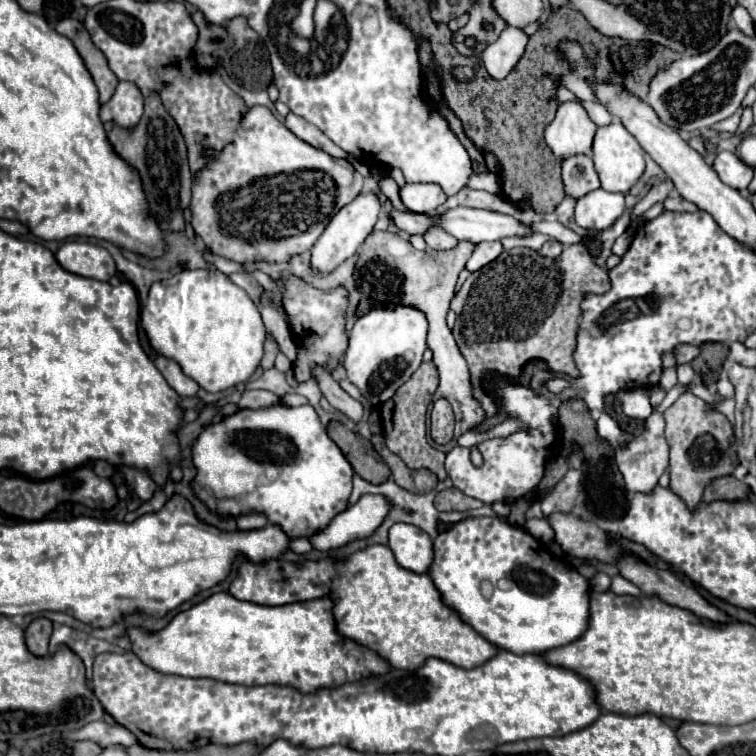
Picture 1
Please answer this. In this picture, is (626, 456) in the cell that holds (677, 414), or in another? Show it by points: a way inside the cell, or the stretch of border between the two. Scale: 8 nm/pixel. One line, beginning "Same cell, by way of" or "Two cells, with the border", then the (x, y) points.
Two cells, with the border (664, 414), (664, 419), (666, 422)

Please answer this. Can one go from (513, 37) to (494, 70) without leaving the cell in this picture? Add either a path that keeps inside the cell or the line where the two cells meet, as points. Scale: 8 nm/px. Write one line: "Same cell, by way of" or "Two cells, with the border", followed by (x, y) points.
Same cell, by way of (501, 45)

